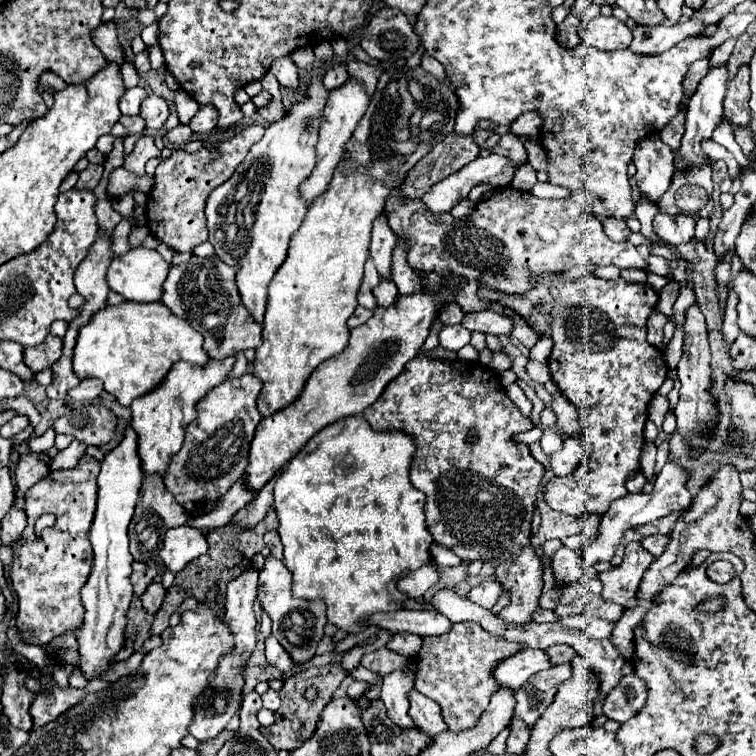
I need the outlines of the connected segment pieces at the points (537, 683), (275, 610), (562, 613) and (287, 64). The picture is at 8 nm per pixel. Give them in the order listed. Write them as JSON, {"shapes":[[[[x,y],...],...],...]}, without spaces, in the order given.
{"shapes":[[[[571,664],[551,666],[543,672],[533,674],[515,694],[515,718],[521,718],[527,724],[535,724],[545,708],[553,702],[553,696],[563,680],[569,680]]],[[[271,554],[265,558],[265,566],[259,572],[257,600],[273,622],[273,636],[277,636],[279,644],[293,656],[295,664],[309,662],[311,656],[315,654],[315,648],[317,648],[319,640],[323,638],[323,628],[327,624],[325,604],[291,598],[291,572],[285,568],[283,560],[279,560]]],[[[575,582],[563,588],[563,596],[555,608],[558,621],[561,618],[571,618],[573,614],[591,614],[595,618],[603,618],[609,622],[617,622],[623,616],[621,604],[613,604],[611,600],[603,600],[599,594],[601,586],[597,582]]],[[[289,56],[277,58],[271,66],[271,74],[279,80],[279,84],[283,88],[289,90],[297,90],[299,88],[299,76],[297,76],[297,66],[293,64],[293,60]]]]}

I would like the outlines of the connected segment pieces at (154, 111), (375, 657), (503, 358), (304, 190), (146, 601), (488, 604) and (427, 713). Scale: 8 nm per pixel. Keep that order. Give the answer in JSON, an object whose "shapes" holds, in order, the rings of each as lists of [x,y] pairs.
{"shapes":[[[[149,94],[143,102],[141,102],[141,112],[139,112],[139,116],[145,120],[145,124],[147,124],[147,128],[161,128],[163,126],[163,122],[167,120],[167,116],[169,116],[169,106],[167,106],[167,102],[161,98],[161,96],[157,96],[157,94]]],[[[379,648],[371,654],[365,654],[361,658],[361,664],[369,670],[375,670],[379,672],[381,676],[393,672],[393,670],[399,670],[399,668],[405,668],[407,666],[407,660],[403,656],[397,656],[395,652],[391,652],[389,648]]],[[[493,352],[493,360],[491,360],[489,366],[491,366],[495,372],[503,372],[503,370],[507,370],[507,368],[511,366],[511,360],[509,360],[509,356],[503,354],[503,352]]],[[[349,80],[345,82],[341,88],[333,90],[329,94],[329,100],[323,108],[323,116],[321,116],[321,128],[319,128],[319,142],[317,142],[317,166],[313,168],[309,180],[305,180],[305,184],[301,184],[301,200],[305,200],[305,204],[309,206],[317,196],[321,196],[321,192],[329,186],[329,180],[333,178],[333,172],[341,160],[343,148],[349,140],[349,136],[353,134],[357,122],[363,118],[365,110],[369,106],[369,98],[363,92],[363,88]]],[[[149,584],[149,588],[145,590],[145,594],[141,596],[141,602],[143,602],[143,608],[149,612],[149,614],[155,614],[163,602],[163,596],[165,596],[165,588],[161,584]]],[[[493,580],[481,582],[479,586],[471,588],[471,592],[469,592],[469,600],[483,606],[483,608],[493,608],[497,604],[499,596],[501,596],[501,586]]],[[[411,690],[409,702],[411,702],[409,716],[413,718],[413,722],[421,732],[425,732],[427,736],[437,736],[447,730],[447,724],[441,714],[441,706],[437,706],[431,698],[419,694],[417,690]]]]}

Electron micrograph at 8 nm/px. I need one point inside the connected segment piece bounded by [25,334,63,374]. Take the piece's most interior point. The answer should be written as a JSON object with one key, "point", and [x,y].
{"point":[44,356]}

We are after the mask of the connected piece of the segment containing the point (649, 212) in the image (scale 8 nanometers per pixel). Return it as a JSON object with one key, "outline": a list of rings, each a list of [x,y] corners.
{"outline":[[[641,196],[639,202],[637,202],[637,210],[635,210],[635,218],[641,222],[641,234],[647,236],[647,238],[651,238],[655,244],[663,244],[663,242],[653,234],[653,228],[651,228],[651,222],[653,222],[655,214],[659,214],[657,202],[649,200],[647,196]]]}

